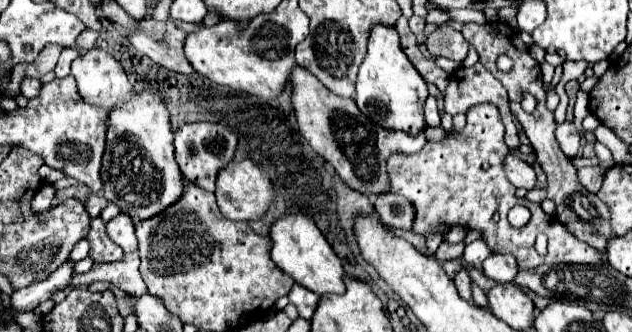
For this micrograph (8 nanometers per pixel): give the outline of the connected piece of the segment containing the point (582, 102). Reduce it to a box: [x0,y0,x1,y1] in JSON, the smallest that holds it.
[574,90,589,133]

